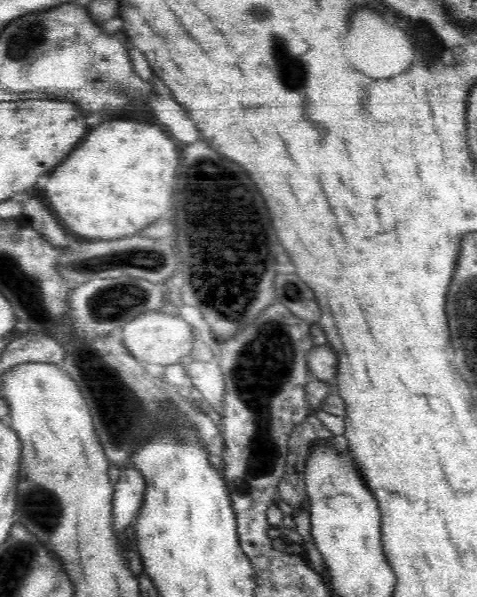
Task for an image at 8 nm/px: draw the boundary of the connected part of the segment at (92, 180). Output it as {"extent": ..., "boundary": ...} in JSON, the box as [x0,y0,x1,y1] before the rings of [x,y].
{"extent":[44,121,181,240],"boundary":[[[109,121],[91,129],[81,145],[49,175],[44,188],[49,210],[57,215],[71,236],[79,236],[81,240],[111,240],[139,234],[171,209],[171,201],[163,197],[176,185],[181,149],[175,143],[161,127],[139,121]]]}

